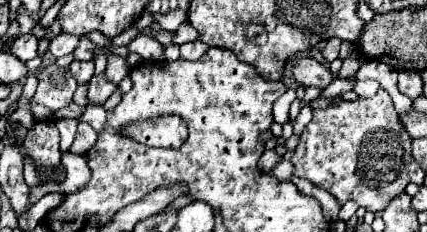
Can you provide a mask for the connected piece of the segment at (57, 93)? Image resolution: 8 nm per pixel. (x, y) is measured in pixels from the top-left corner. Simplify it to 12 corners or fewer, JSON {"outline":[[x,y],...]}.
{"outline":[[49,65],[37,73],[35,103],[51,111],[67,107],[77,81]]}

